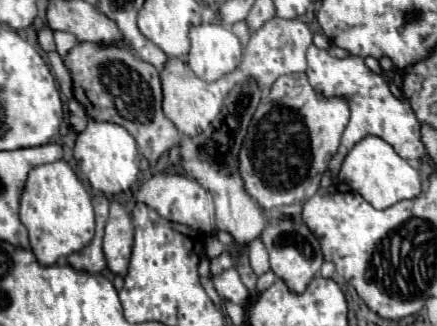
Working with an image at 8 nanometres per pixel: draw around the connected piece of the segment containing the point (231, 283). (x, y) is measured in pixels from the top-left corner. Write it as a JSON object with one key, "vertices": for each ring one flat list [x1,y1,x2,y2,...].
{"vertices":[[229,268,225,272,221,272,219,276,213,276,213,284,215,284,215,290,225,296,227,300,239,304,239,306,245,306,247,298,249,298,249,292,247,288,243,286,239,274,235,268]]}

